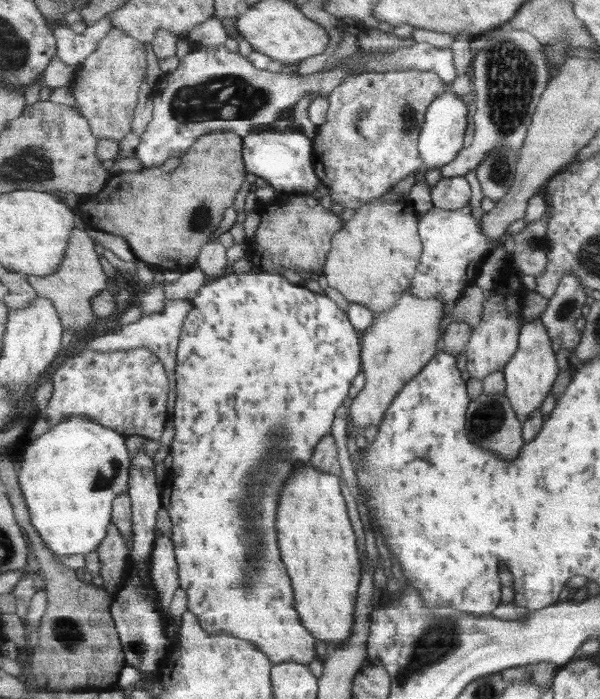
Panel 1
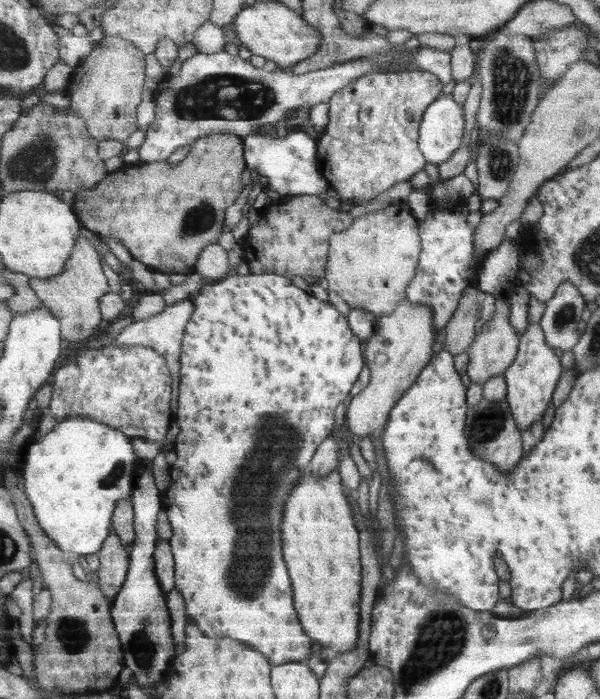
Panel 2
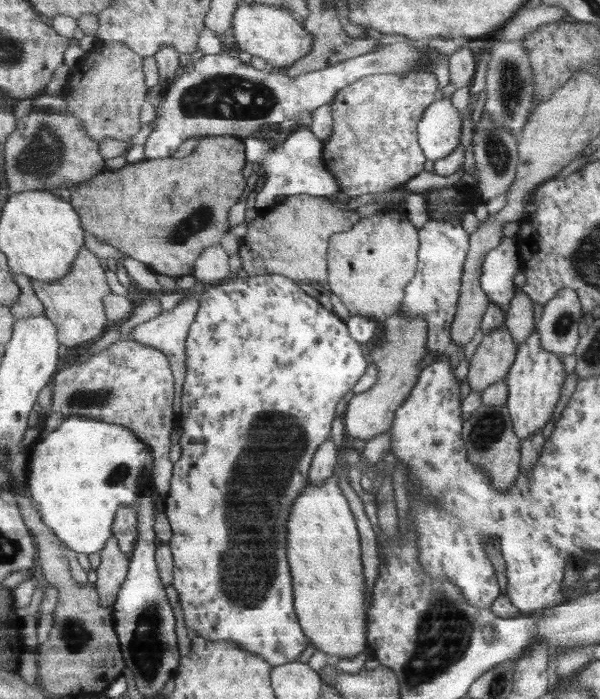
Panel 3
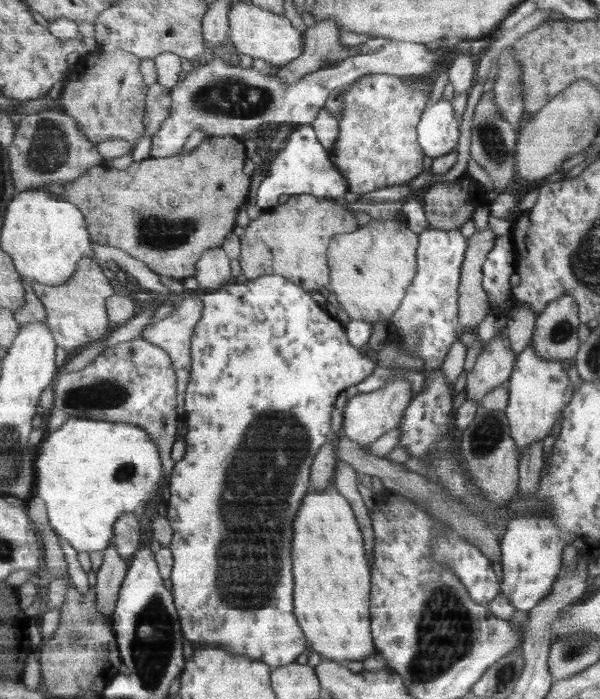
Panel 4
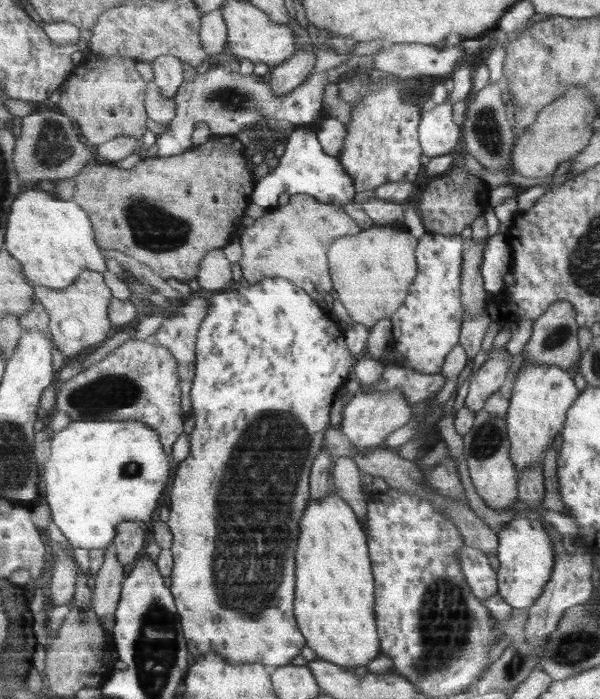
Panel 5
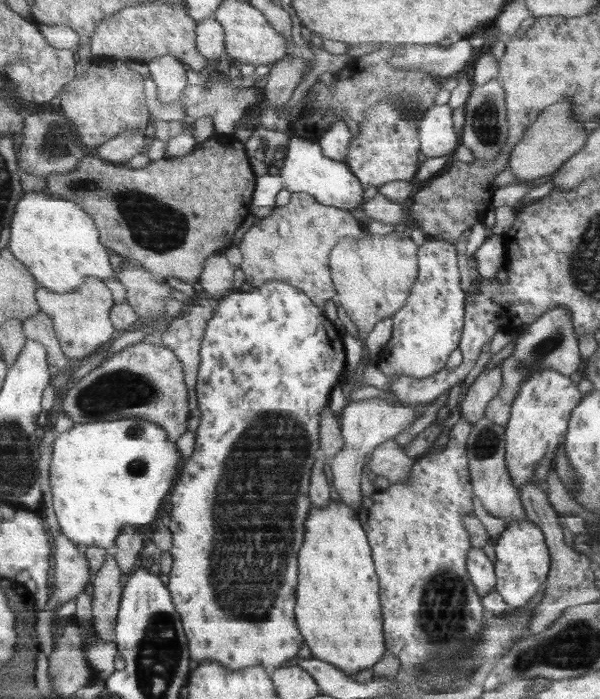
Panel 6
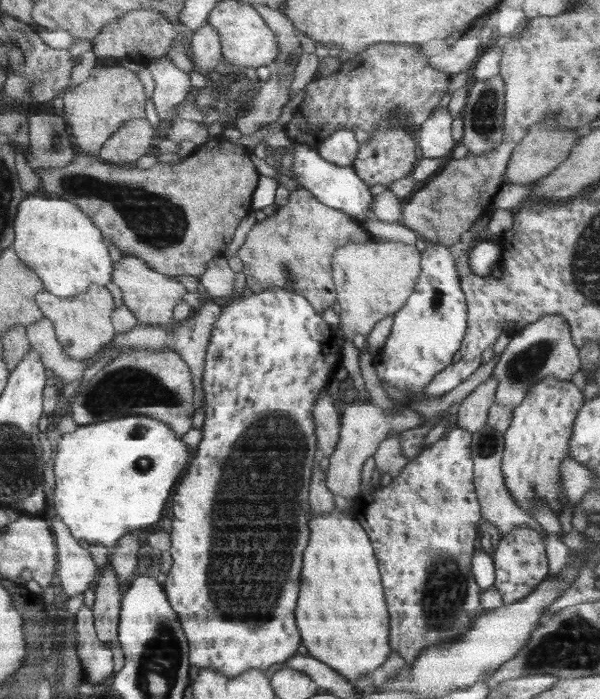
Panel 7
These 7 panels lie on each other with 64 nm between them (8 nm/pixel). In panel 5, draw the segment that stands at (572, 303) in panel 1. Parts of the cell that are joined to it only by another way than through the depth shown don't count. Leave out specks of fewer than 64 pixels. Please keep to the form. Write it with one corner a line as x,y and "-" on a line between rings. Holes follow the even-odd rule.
556,301
551,304
532,322
529,340
525,343
519,356
514,358
508,371
516,373
517,367
528,360
537,364
558,366
561,370
572,372
576,368
580,356
576,339
578,326
574,316
575,310
566,301

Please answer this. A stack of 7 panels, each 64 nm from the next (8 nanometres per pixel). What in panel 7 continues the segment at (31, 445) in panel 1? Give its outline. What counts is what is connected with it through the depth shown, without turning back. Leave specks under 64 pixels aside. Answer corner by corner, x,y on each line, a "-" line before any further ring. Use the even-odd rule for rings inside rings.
132,416
120,418
97,424
78,425
71,433
65,433
57,442
57,455
55,458
54,474
55,474
55,489
54,489
54,505
56,506
57,514
64,520
67,526
70,526
71,532
75,538
85,540
89,544
101,544
107,547
110,551
116,549
120,543
120,539
131,534
143,530
147,526
157,524
163,518
163,512
167,508
167,496
173,494
173,488
177,486
177,480
181,478
187,470
190,462
194,458
189,453
186,442
169,426
169,423
163,422
161,419
149,418
146,416

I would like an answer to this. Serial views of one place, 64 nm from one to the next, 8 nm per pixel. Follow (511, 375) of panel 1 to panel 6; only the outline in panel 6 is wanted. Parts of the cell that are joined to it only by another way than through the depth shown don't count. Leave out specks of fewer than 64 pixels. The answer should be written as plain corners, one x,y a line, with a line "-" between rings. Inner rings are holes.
535,370
521,384
517,396
510,405
510,415
504,426
505,454
504,461
512,485
519,493
520,488
528,481
534,480
545,490
545,476
555,458
557,447
563,444
567,428
567,419
574,406
581,400
581,394
577,391
576,380
567,377
554,370

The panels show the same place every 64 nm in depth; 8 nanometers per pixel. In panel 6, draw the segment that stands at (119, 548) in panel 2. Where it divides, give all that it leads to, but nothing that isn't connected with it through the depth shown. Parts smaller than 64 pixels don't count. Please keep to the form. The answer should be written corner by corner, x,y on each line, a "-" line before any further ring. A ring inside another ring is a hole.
108,551
105,561
92,579
94,628
98,637
107,646
116,640
118,612
125,579
113,551

